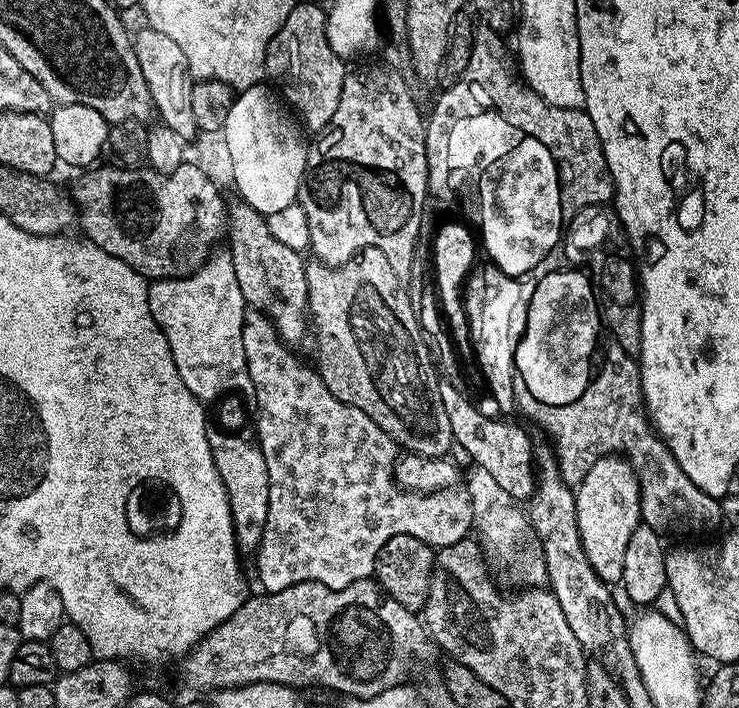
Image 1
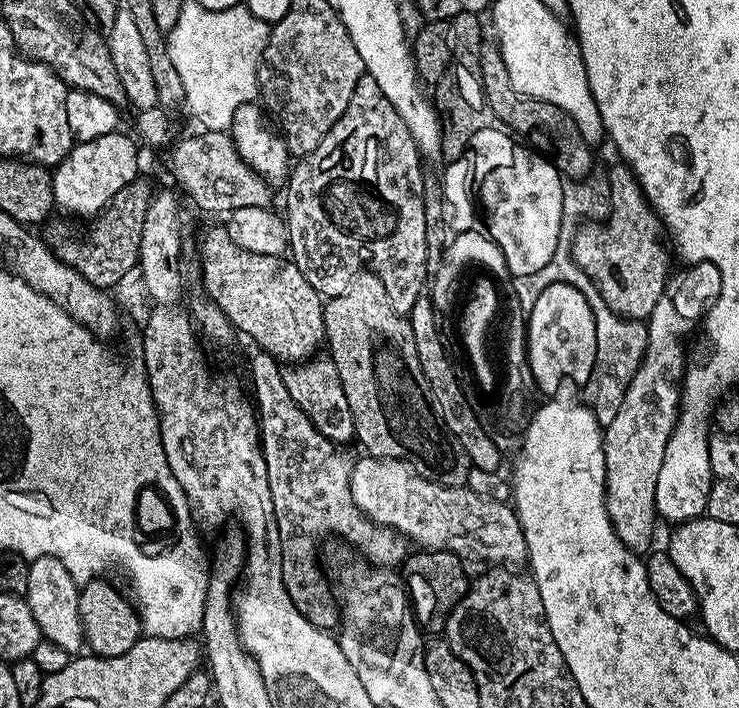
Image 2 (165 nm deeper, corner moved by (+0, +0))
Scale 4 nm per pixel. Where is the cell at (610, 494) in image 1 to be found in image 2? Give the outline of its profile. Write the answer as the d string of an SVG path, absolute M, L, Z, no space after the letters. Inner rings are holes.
M693 264L683 270L681 276L673 275L669 279L664 296L658 298L658 306L654 306L652 315L648 317L648 349L644 360L626 390L626 398L622 398L622 410L618 410L614 422L603 429L606 510L618 538L637 554L647 553L653 547L652 535L658 525L658 470L662 470L662 458L666 458L666 446L676 428L676 417L680 415L680 389L686 359L676 335L687 330L688 324L684 320L703 321L710 305L720 296L722 286L718 266Z

